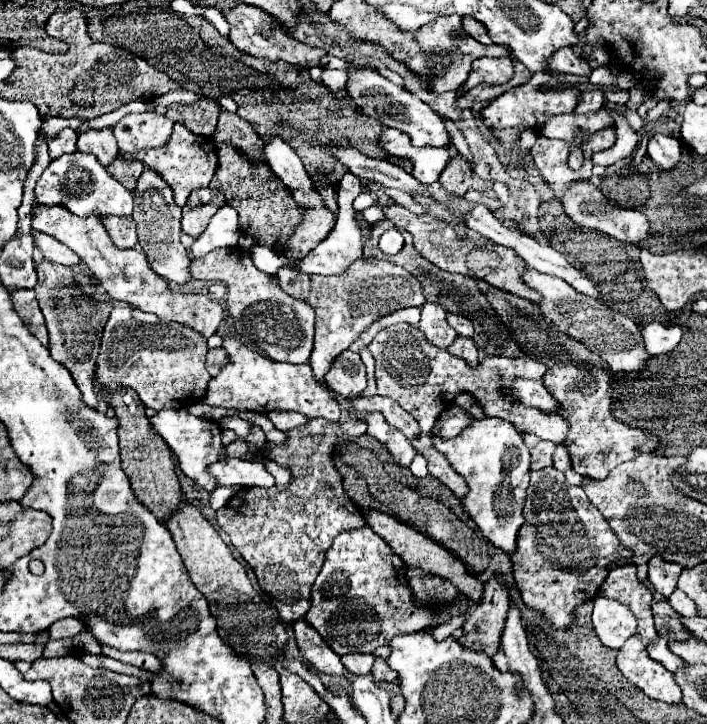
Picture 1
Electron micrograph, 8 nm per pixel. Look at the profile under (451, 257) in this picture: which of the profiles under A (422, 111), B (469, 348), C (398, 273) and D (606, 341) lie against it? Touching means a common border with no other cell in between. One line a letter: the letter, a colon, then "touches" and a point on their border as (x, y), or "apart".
A: apart
B: apart
C: apart
D: touches (528, 286)

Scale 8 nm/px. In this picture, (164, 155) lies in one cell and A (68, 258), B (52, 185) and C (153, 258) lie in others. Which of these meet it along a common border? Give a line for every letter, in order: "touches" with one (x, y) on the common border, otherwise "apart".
A: apart
B: apart
C: touches (167, 186)

